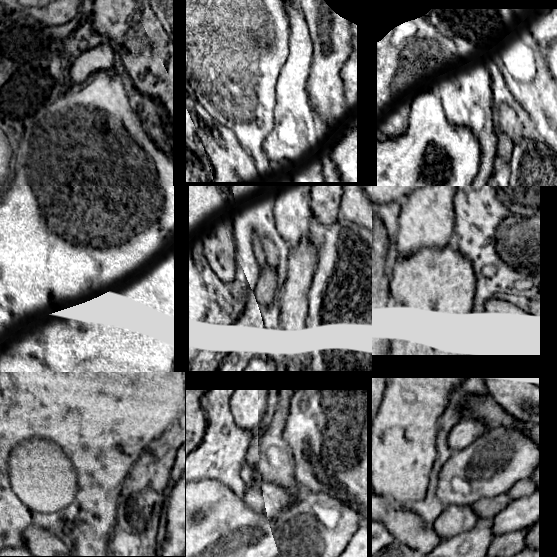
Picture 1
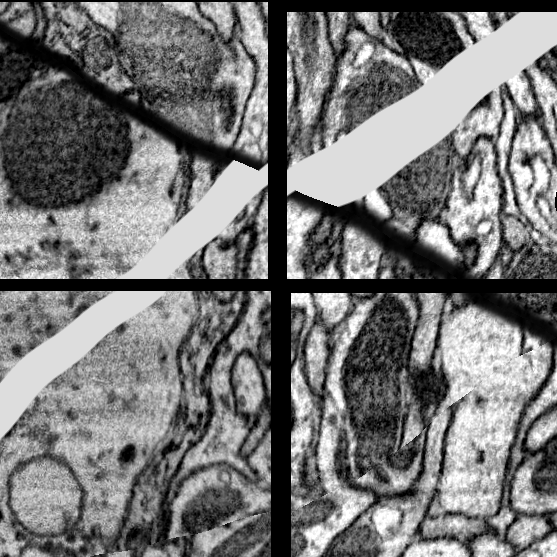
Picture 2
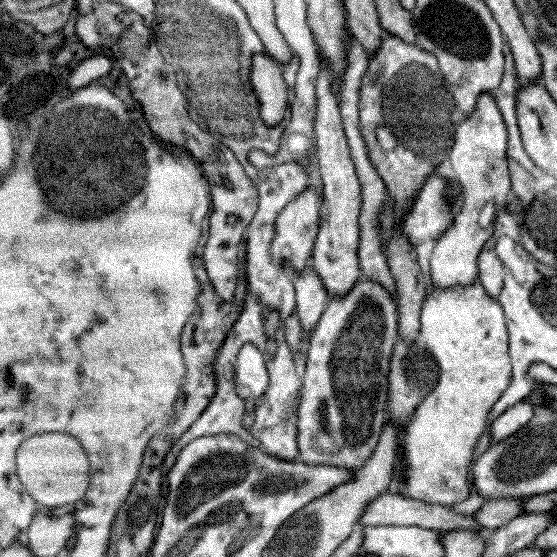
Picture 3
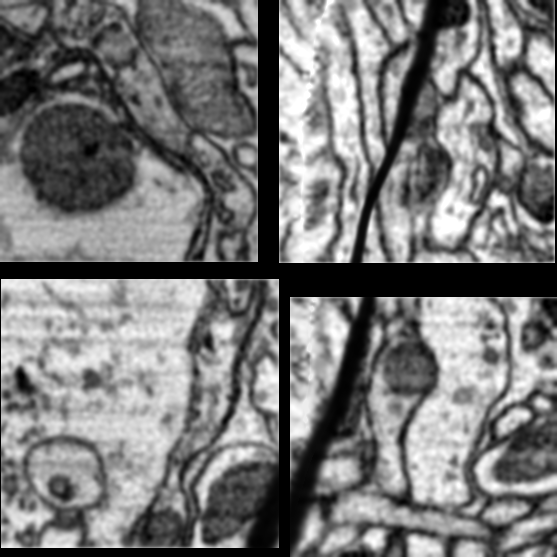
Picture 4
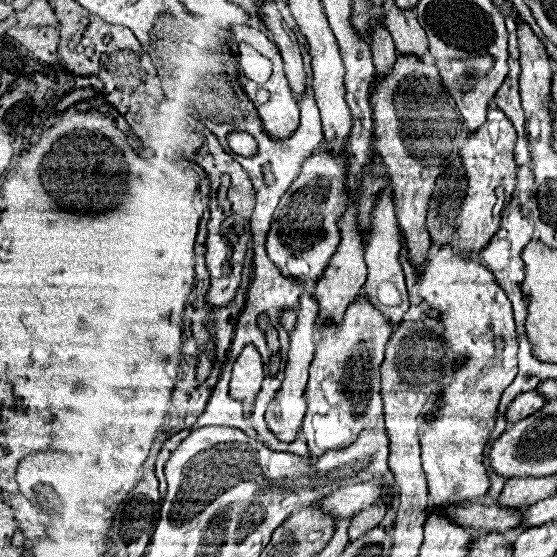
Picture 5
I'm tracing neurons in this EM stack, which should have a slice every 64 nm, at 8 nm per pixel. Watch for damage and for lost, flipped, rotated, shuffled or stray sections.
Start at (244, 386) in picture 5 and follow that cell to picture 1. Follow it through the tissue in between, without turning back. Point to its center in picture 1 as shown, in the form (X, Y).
(249, 410)

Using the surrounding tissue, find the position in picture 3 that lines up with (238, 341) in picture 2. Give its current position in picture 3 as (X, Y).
(243, 329)

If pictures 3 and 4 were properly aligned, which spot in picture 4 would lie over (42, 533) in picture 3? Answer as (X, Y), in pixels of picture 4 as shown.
(52, 537)

